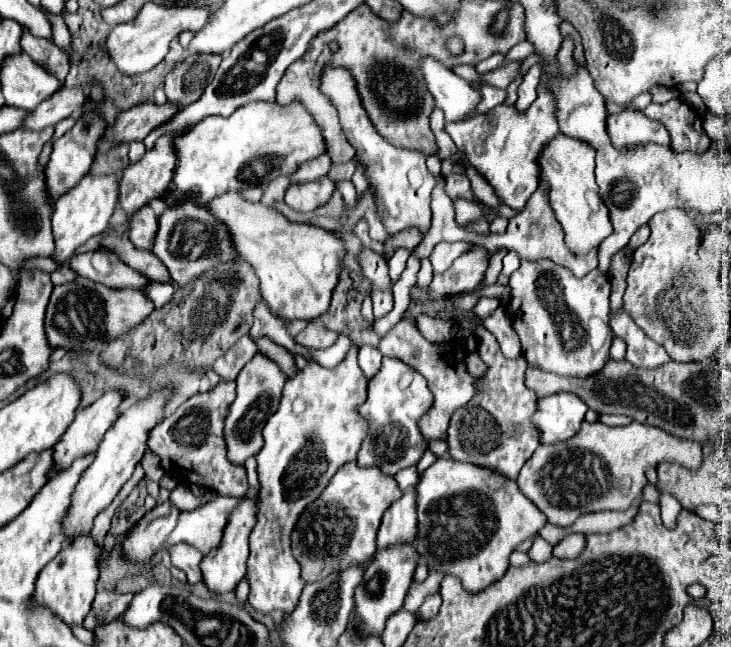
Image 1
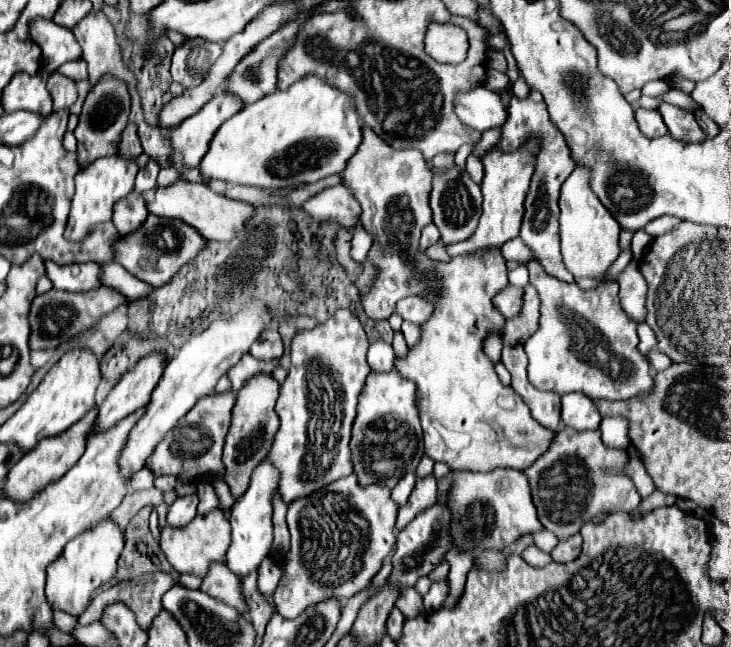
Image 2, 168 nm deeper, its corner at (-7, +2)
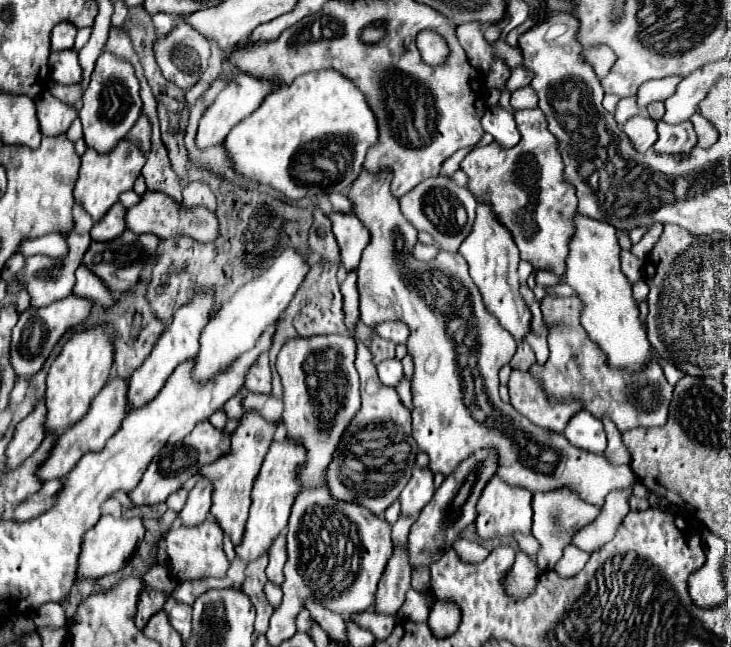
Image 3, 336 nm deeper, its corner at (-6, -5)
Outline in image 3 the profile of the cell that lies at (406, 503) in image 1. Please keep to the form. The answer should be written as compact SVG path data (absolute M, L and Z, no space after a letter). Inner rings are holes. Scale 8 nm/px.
M414 468L412 478L400 494L402 516L418 516L418 512L432 500L434 496L434 480L432 472L426 468Z

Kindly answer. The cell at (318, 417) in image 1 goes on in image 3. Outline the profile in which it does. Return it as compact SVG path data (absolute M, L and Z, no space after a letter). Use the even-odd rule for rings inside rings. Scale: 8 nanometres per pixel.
M346 334L286 340L278 352L276 370L284 386L282 426L288 440L302 442L306 448L306 462L298 468L302 488L326 486L326 470L332 462L340 436L360 408L360 384L354 358L356 342Z

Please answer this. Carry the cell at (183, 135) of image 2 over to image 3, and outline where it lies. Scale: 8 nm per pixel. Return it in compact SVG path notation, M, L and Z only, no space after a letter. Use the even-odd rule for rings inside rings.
M240 72L232 82L226 84L226 88L216 96L214 104L202 114L200 126L196 132L196 146L198 148L212 148L224 142L228 132L246 116L250 116L264 100L264 96L272 92L272 84L262 84L262 80L254 80L254 76Z

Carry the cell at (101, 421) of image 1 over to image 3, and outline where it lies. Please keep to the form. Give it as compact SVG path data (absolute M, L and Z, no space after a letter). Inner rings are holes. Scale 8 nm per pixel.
M204 292L200 296L196 296L192 302L188 302L186 306L182 306L176 314L172 324L164 330L162 338L158 338L158 344L154 346L154 350L150 352L150 356L144 360L144 364L130 376L128 380L128 394L126 394L126 402L128 402L128 410L140 408L146 402L150 402L166 384L168 376L174 372L174 368L186 360L190 360L194 356L194 352L198 352L198 336L206 324L206 320L210 318L214 310L214 300L212 300L212 292Z

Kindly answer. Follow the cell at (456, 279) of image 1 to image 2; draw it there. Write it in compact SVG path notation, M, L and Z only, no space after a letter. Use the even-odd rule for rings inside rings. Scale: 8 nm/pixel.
M405 297L405 299L397 301L393 313L403 317L403 321L411 321L411 323L421 325L429 319L431 311L433 311L433 305L427 299L423 299L423 297Z

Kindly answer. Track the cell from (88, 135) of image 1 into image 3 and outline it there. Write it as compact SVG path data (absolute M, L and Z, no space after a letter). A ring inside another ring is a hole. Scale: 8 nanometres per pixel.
M102 52L100 58L96 60L92 82L82 96L84 106L78 112L84 126L84 140L88 148L106 154L118 146L118 142L128 134L128 130L134 126L134 122L140 116L142 100L138 90L140 90L140 84L134 76L134 68L126 60L110 52Z

